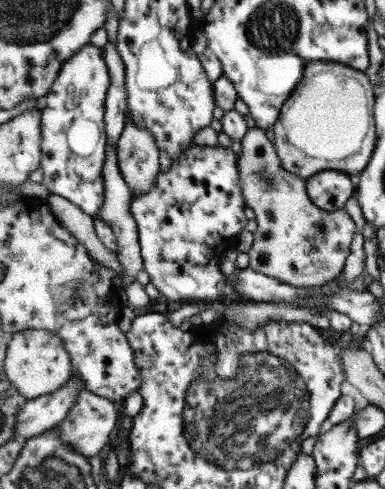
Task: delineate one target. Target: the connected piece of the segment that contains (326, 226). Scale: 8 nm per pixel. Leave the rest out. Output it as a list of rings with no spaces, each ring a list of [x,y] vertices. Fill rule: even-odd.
[[[252,127],[242,142],[243,147],[238,158],[241,185],[247,206],[254,210],[258,222],[258,228],[253,232],[253,244],[247,252],[250,257],[249,267],[262,274],[273,276],[284,284],[296,287],[323,287],[327,282],[336,280],[346,266],[350,246],[358,230],[352,216],[344,208],[328,211],[314,204],[309,195],[308,180],[294,175],[292,171],[286,171],[276,143],[270,142],[264,129]]]

